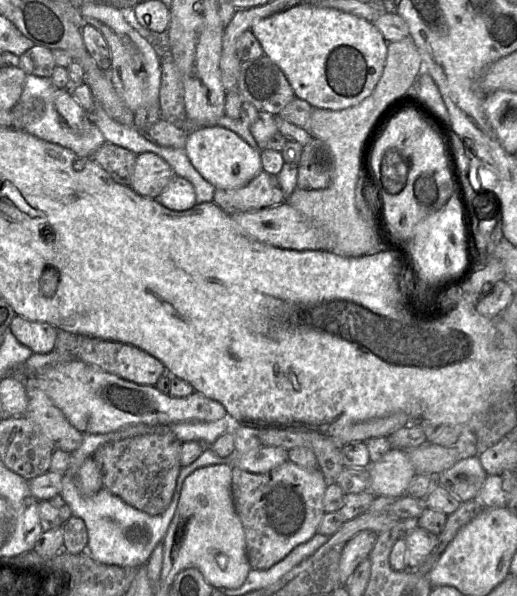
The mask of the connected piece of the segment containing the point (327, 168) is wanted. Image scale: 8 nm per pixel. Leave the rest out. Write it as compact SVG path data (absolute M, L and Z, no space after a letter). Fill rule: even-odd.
M312 139L303 146L297 165L297 187L300 189L327 188L333 178L334 160L329 147L320 139Z

